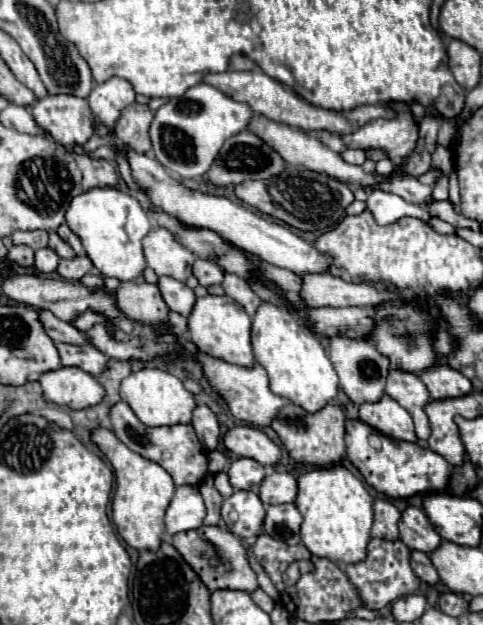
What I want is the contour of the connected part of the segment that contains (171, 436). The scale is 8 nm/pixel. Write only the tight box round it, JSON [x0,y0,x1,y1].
[110,402,208,486]

